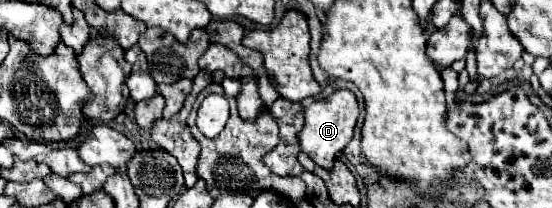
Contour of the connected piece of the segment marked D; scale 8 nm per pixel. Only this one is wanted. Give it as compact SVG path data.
M339 89L331 95L331 99L323 99L323 101L309 101L305 105L305 127L299 133L299 143L301 143L301 151L307 153L317 165L329 169L333 167L333 161L337 157L337 153L341 153L345 149L345 145L353 139L353 129L359 117L359 107L357 107L357 99L351 91L347 89Z

